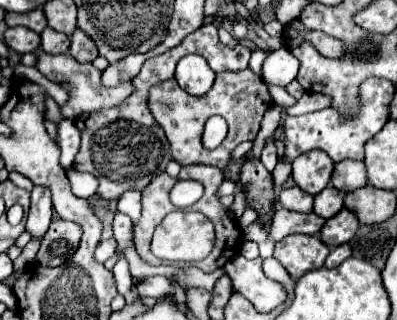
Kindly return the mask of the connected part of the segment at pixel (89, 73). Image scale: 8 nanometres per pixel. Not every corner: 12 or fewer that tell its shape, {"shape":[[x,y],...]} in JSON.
{"shape":[[38,55],[36,67],[68,85],[66,119],[110,109],[134,91],[132,81],[104,87],[102,71],[70,55]]}

